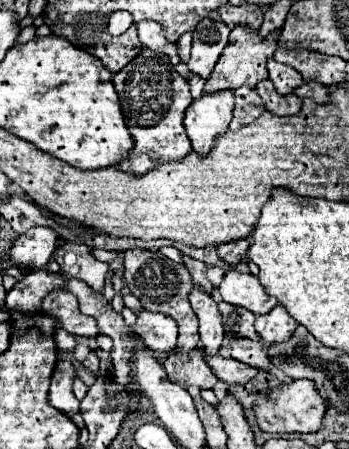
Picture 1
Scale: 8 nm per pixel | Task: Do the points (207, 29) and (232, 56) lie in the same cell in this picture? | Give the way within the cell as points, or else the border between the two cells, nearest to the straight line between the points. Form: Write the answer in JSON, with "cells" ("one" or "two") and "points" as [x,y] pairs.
{"cells":"two","points":[[206,79],[214,71],[219,57],[228,45],[231,26]]}

